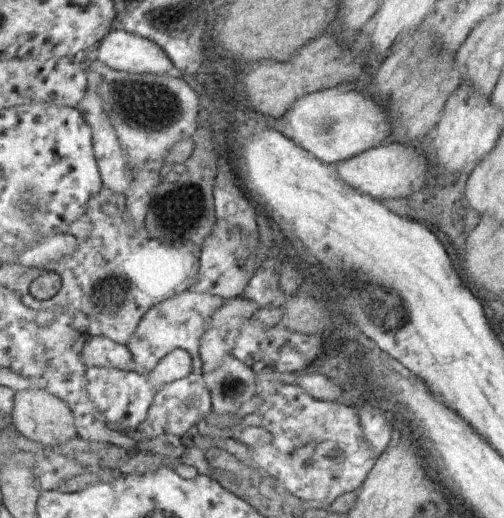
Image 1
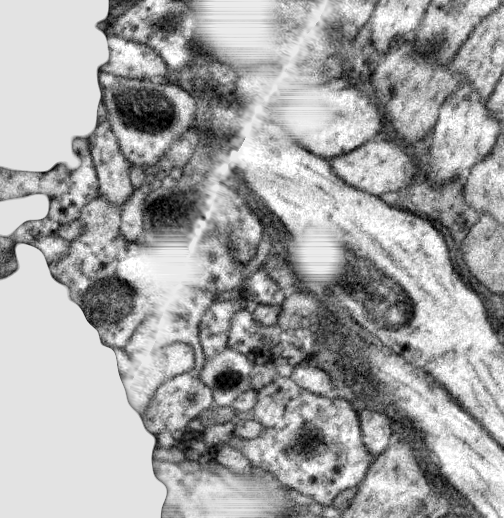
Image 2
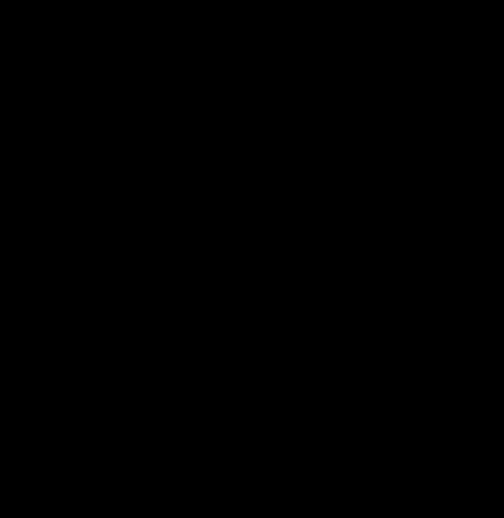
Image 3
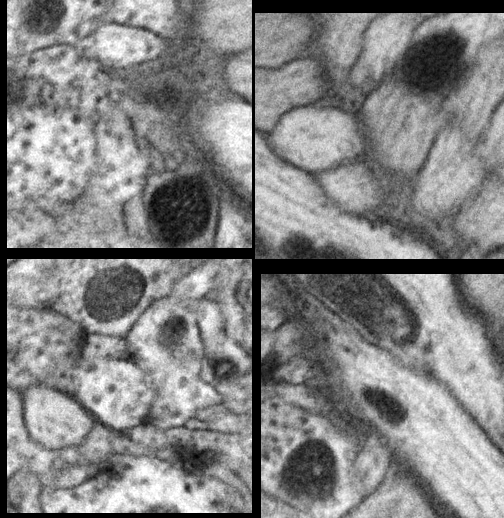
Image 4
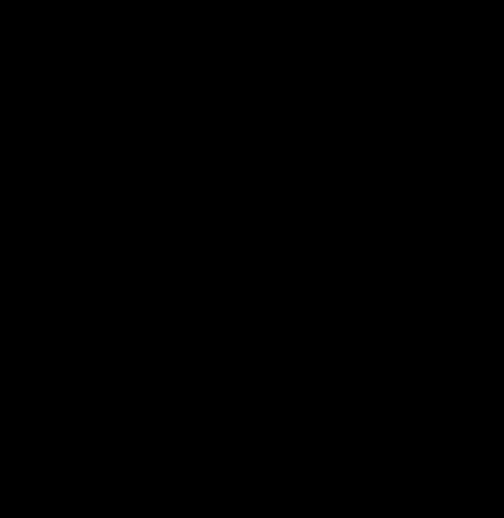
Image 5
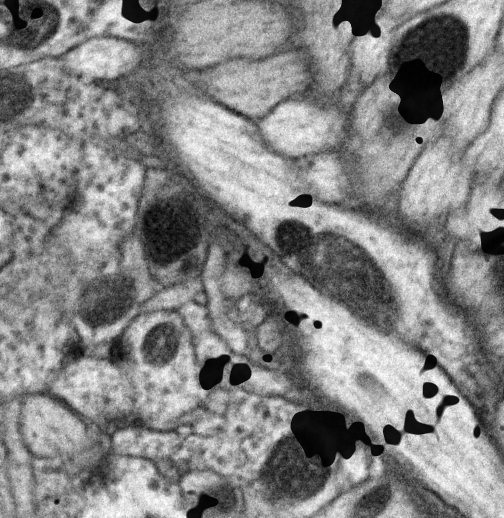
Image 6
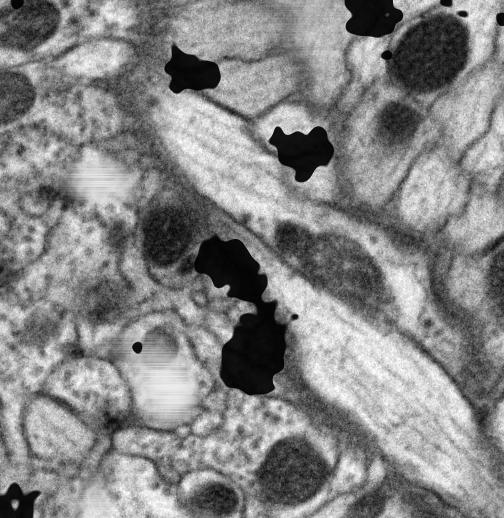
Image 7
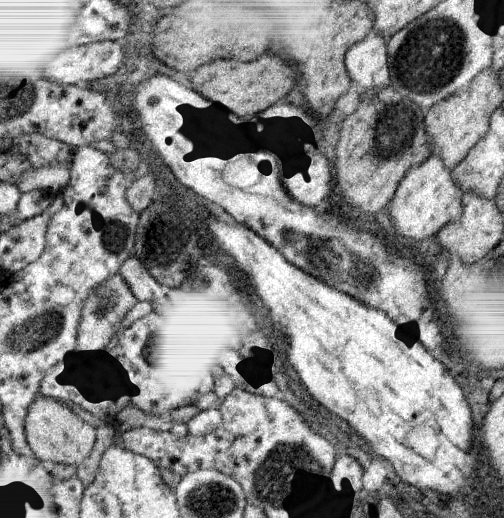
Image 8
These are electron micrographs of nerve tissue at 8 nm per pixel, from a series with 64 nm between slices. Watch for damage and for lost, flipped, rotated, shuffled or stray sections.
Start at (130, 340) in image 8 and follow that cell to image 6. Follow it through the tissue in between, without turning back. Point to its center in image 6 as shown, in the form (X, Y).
(159, 353)

